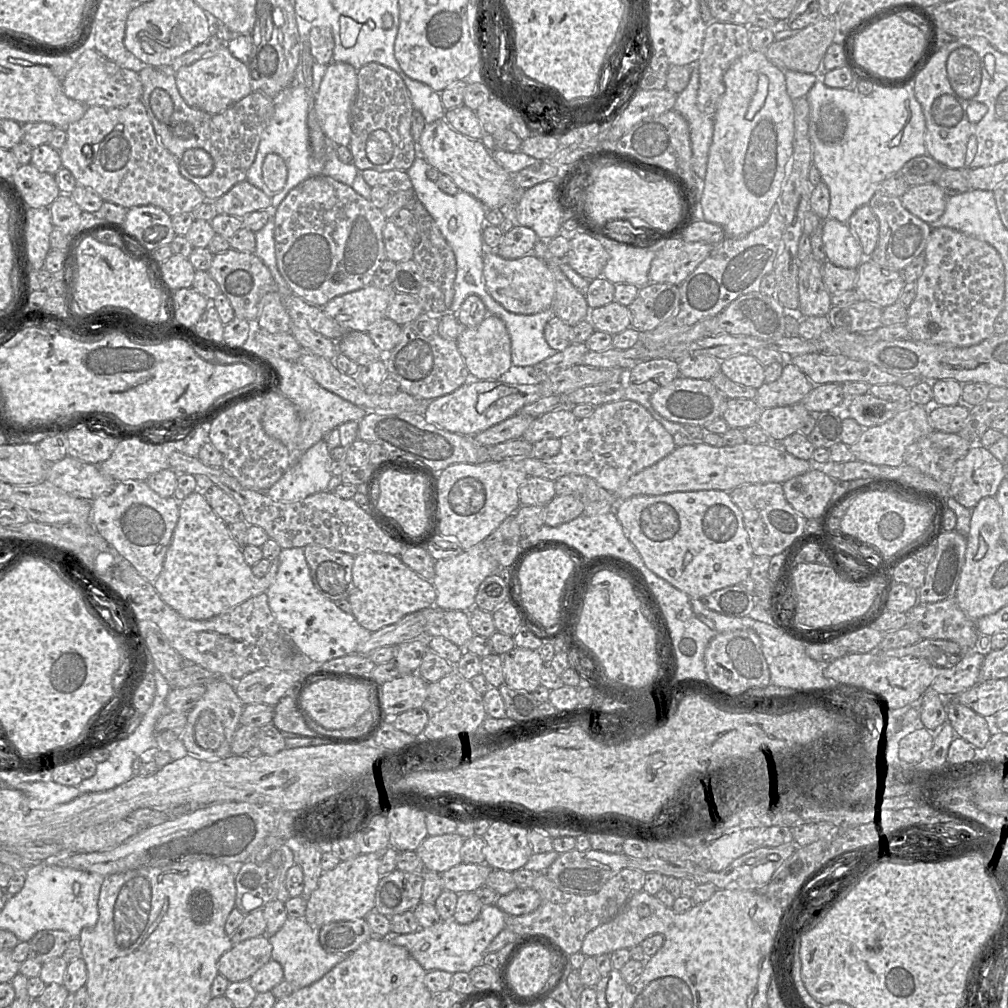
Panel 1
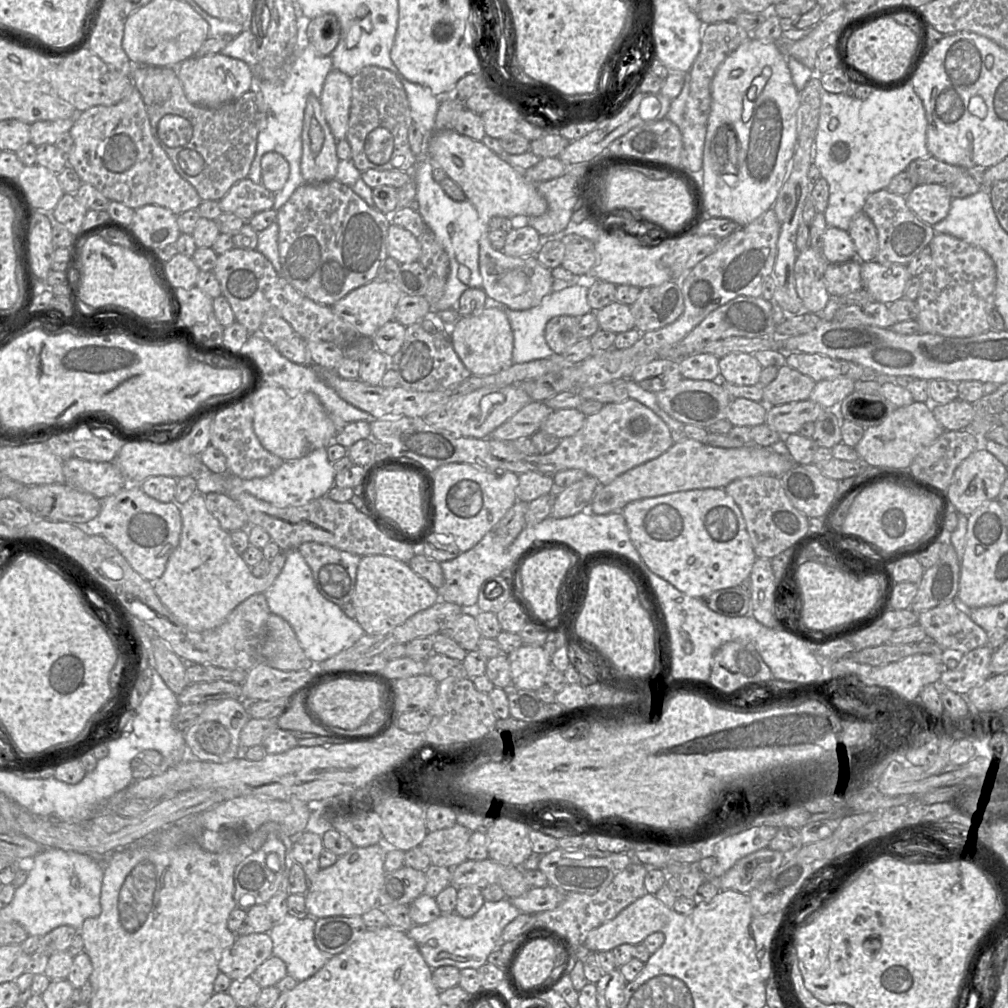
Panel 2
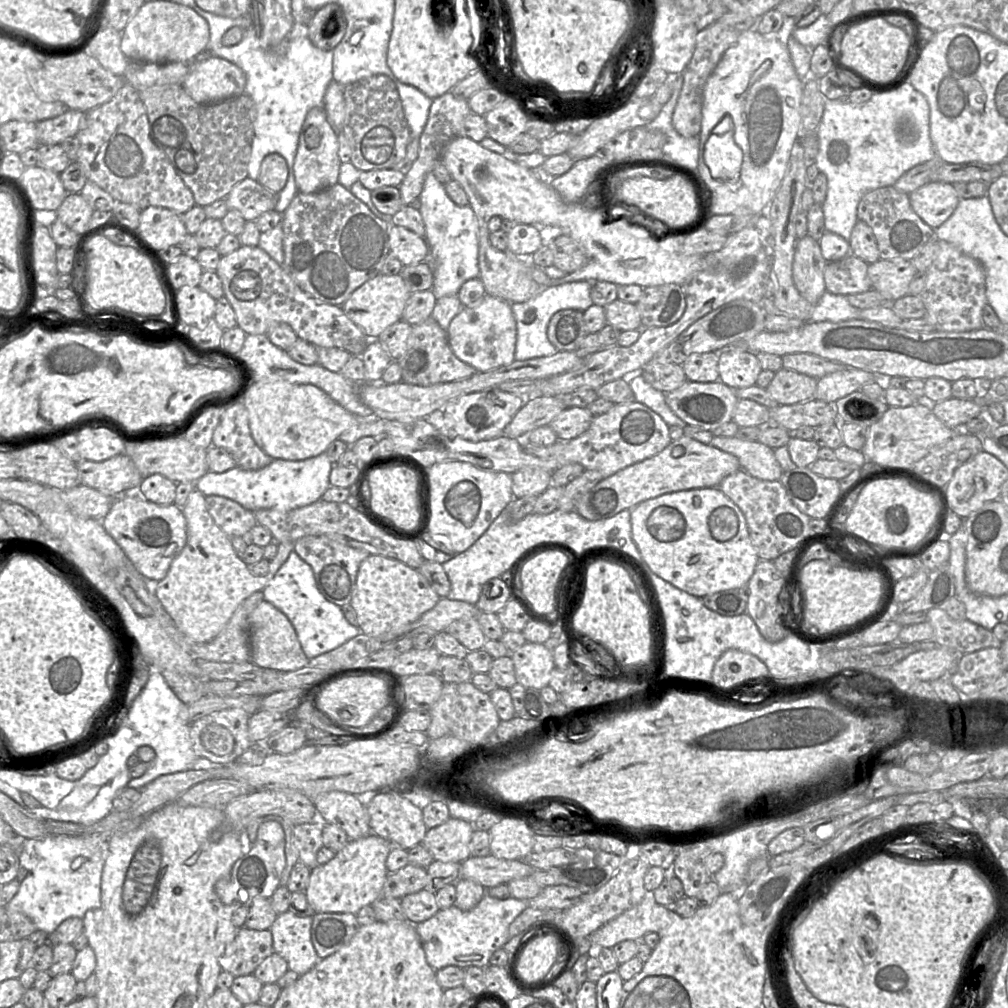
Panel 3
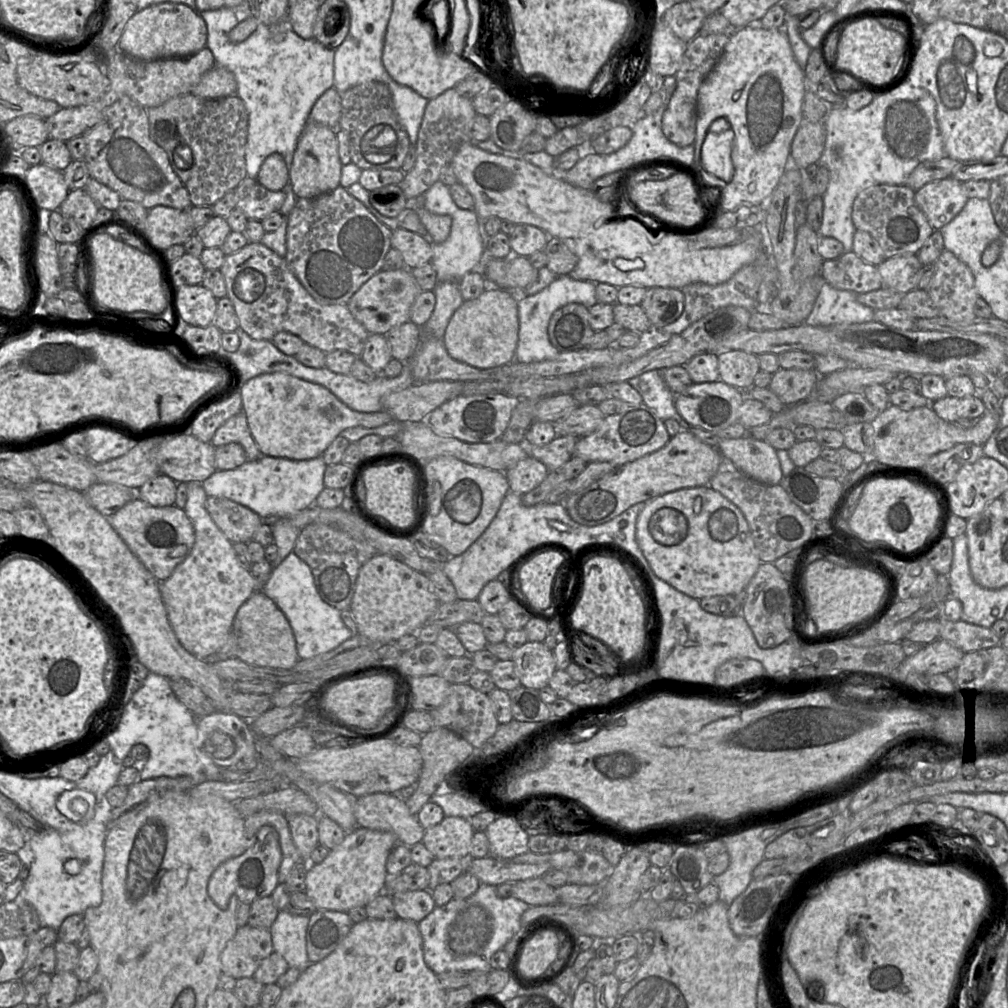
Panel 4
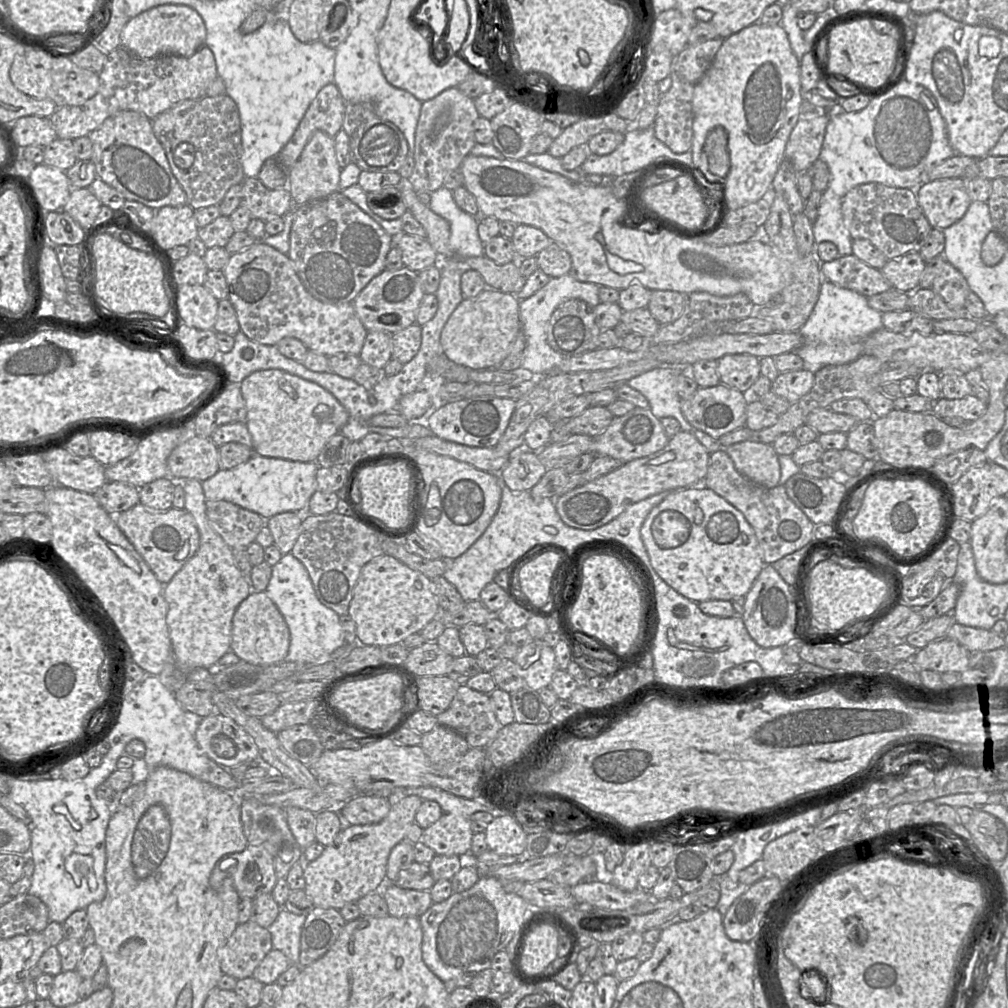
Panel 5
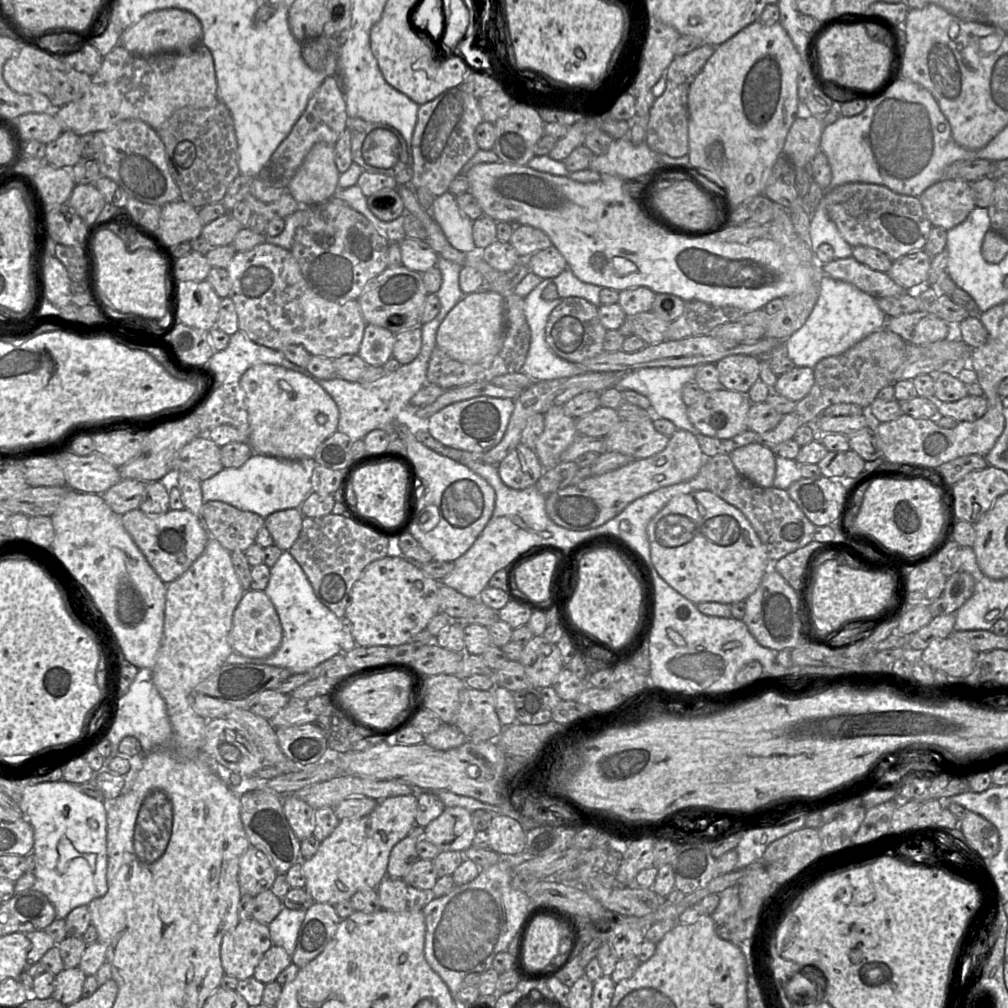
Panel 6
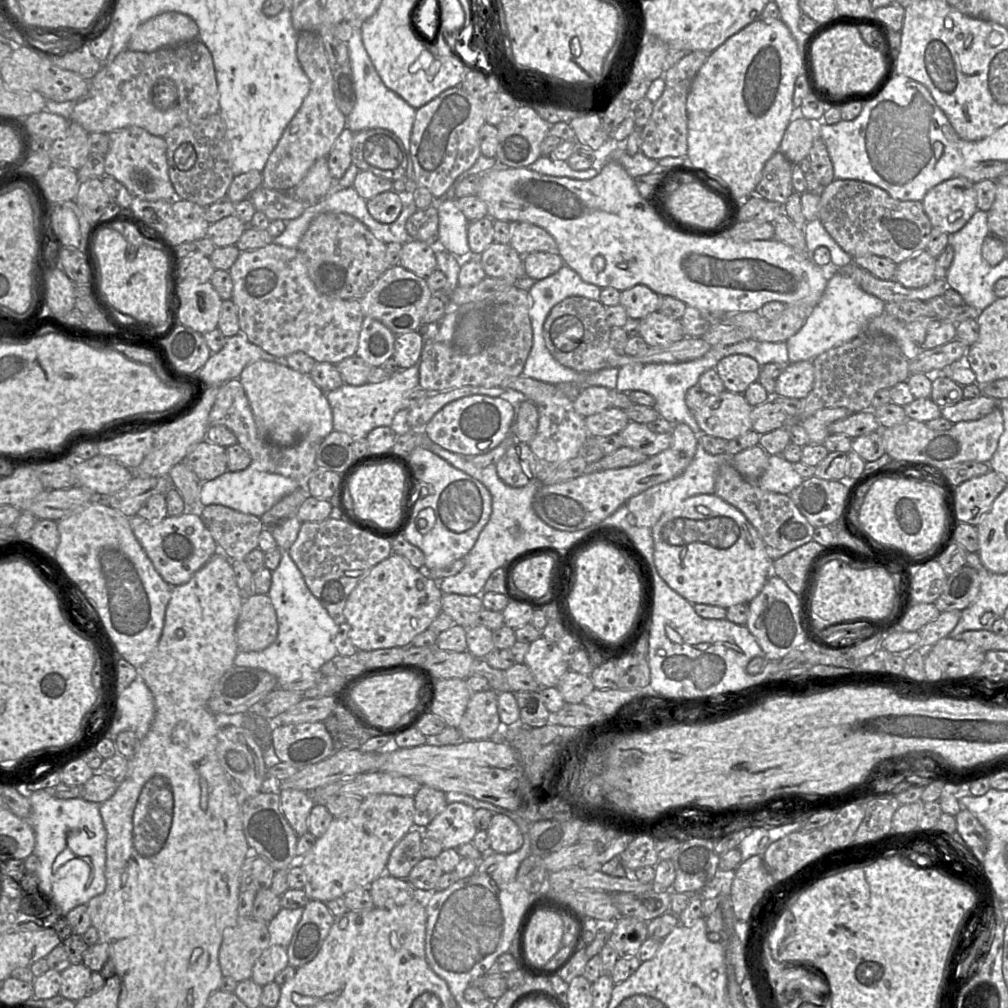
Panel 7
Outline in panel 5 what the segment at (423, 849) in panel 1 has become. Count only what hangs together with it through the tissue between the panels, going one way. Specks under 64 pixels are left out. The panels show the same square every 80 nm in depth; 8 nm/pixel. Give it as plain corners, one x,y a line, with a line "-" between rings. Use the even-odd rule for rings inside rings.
443,813
436,822
424,829
421,841
437,855
471,857
473,835
469,817

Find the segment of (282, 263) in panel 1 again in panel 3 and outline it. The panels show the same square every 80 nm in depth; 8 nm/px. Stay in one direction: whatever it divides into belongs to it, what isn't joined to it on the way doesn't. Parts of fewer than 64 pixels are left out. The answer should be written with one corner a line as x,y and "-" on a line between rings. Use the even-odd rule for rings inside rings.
335,185
315,193
298,192
282,214
283,269
308,295
319,302
341,306
366,281
381,274
389,248
390,226
376,217
349,189

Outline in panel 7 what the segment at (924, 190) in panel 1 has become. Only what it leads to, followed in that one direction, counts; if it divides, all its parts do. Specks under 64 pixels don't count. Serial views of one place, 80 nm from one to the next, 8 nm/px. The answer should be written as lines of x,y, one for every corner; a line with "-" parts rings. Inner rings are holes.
955,176
927,192
922,205
933,228
950,235
967,224
978,210
974,184

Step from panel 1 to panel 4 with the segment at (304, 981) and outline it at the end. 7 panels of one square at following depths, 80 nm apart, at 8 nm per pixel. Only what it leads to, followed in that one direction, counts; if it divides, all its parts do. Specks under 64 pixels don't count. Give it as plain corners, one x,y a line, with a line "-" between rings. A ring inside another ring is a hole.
280,910
269,928
274,952
280,954
289,967
305,969
311,962
306,949
306,933
309,916
295,915
288,910

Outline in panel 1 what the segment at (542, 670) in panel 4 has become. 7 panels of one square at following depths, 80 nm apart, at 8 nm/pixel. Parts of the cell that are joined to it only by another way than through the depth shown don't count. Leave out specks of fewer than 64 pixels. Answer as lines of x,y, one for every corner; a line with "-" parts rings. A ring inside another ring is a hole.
514,647
501,655
504,683
516,690
533,692
540,685
543,662
538,650

